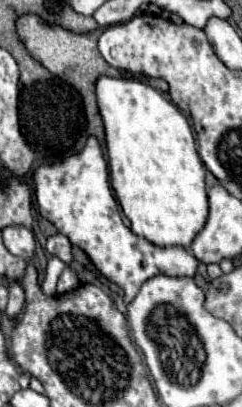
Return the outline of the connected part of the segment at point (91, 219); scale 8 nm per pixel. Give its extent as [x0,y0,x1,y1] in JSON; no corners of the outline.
[34,138,198,302]

